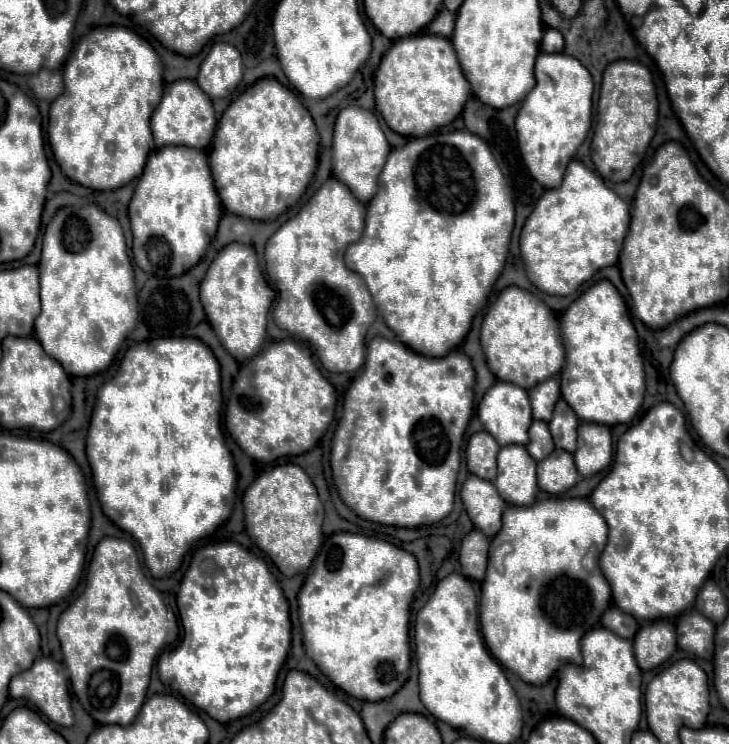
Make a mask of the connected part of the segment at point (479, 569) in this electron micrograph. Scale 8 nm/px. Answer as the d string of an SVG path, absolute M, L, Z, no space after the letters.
M473 529L463 541L459 549L459 563L463 569L463 575L473 581L483 581L485 567L487 567L487 551L489 551L489 539L485 533Z

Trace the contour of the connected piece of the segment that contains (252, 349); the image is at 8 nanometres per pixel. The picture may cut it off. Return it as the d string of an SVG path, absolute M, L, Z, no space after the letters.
M229 243L217 253L211 267L207 269L207 275L201 281L201 303L215 335L237 361L251 359L259 353L266 339L267 313L273 295L275 293L267 285L259 269L257 253L251 245Z

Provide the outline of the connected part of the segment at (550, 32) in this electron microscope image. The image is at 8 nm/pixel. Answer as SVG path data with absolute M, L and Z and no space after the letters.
M545 29L543 41L541 41L541 51L545 51L545 53L563 51L563 35L557 29Z

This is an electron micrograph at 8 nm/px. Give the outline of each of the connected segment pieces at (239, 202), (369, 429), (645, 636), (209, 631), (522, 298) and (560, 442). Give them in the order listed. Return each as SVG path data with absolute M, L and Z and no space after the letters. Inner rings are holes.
M263 77L225 109L208 148L204 152L208 156L210 171L221 199L221 218L225 212L229 212L255 221L271 221L287 207L297 203L311 183L319 160L319 133L311 113L305 109L299 97L275 77Z
M373 337L366 347L366 361L361 373L353 379L343 401L343 417L335 429L333 435L333 445L331 445L331 469L333 469L333 481L337 485L337 491L343 499L343 503L357 513L359 517L381 523L381 525L393 525L393 527L421 527L421 525L431 525L447 517L453 509L453 499L455 499L455 487L457 487L457 473L461 465L461 443L463 443L463 433L467 429L467 423L473 413L473 395L475 395L475 369L469 361L469 357L461 351L453 351L447 357L441 359L431 359L431 357L421 357L419 353L413 353L407 345L403 345L397 339L385 339L385 337Z
M655 621L641 627L633 639L633 649L643 671L659 667L675 651L675 625L671 621Z
M235 541L207 545L191 559L177 593L177 607L183 625L183 641L179 647L165 650L158 657L157 672L161 682L219 723L249 715L273 693L277 673L285 664L291 647L289 603L277 579L269 573L267 563Z
M507 287L499 293L497 301L483 317L479 337L491 373L501 381L521 385L523 389L531 389L533 385L555 377L565 363L565 351L555 313L541 299L521 287Z
M563 399L557 401L553 419L549 421L549 431L553 435L555 447L574 453L577 448L577 427L579 419L573 413L573 409Z

